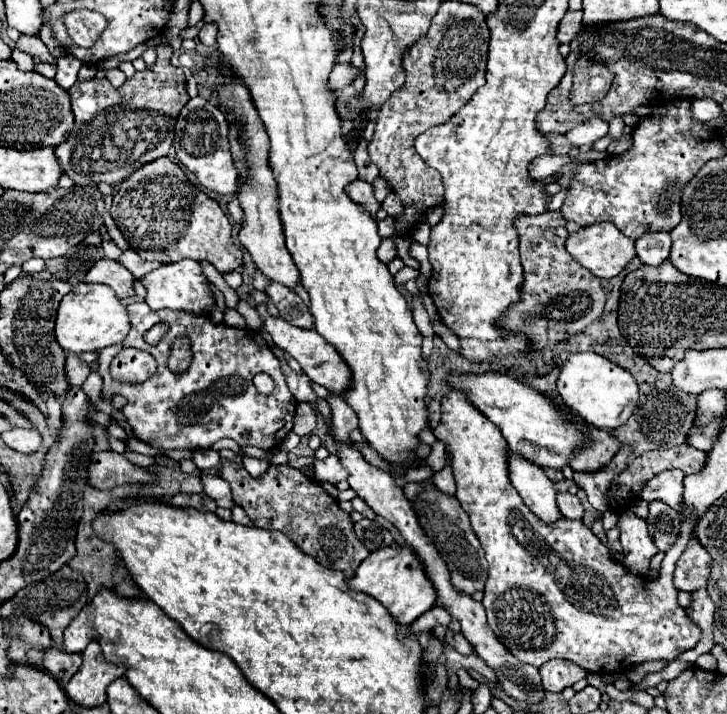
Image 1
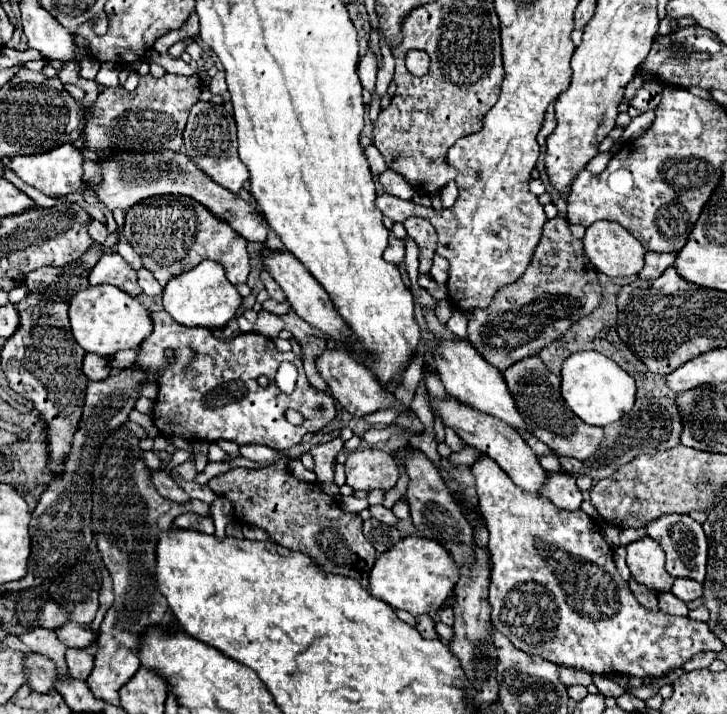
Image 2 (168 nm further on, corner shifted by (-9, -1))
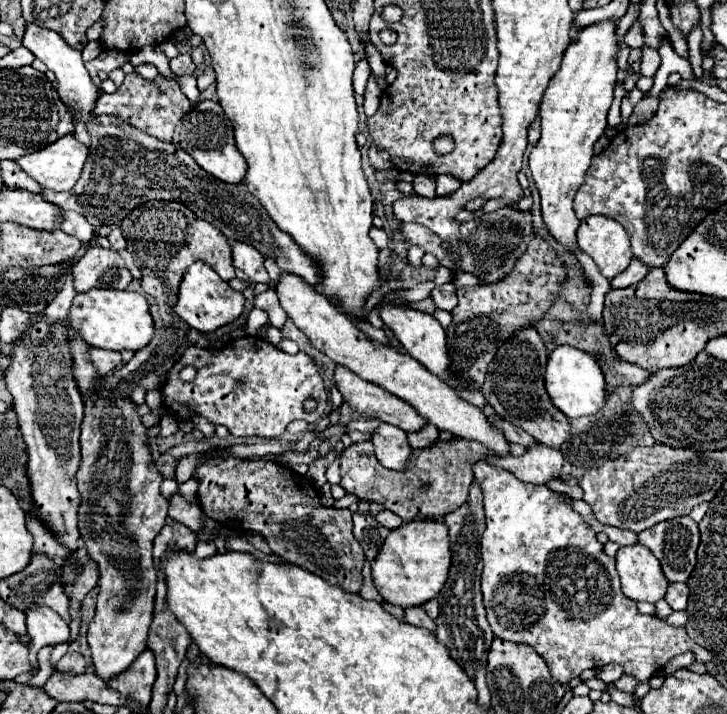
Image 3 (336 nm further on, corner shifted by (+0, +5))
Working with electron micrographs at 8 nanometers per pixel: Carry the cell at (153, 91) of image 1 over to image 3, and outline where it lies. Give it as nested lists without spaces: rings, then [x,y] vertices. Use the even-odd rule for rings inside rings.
[[[178,46],[178,48],[180,48],[180,56],[170,60],[170,70],[172,70],[174,78],[156,76],[154,80],[144,80],[136,72],[126,74],[122,86],[114,94],[100,92],[100,96],[96,100],[96,106],[94,106],[94,116],[96,114],[118,116],[118,118],[134,124],[134,128],[144,130],[146,134],[150,134],[150,136],[154,136],[162,142],[172,142],[172,134],[174,134],[174,128],[176,128],[178,120],[182,120],[182,116],[186,112],[190,112],[190,108],[192,108],[192,102],[184,96],[178,78],[180,76],[190,76],[196,70],[196,64],[190,58],[190,46]]]

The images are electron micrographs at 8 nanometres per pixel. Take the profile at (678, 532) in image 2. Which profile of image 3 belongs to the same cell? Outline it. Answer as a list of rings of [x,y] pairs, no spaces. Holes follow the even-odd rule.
[[[680,516],[674,520],[666,520],[662,524],[654,524],[654,528],[648,528],[638,534],[640,544],[648,546],[652,554],[660,560],[662,572],[670,582],[686,582],[696,566],[696,548],[700,542],[698,524],[690,516]]]

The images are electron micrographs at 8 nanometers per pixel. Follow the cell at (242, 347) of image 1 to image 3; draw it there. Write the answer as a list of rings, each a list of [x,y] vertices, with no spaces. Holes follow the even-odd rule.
[[[258,336],[236,338],[220,350],[188,344],[162,382],[160,396],[166,414],[174,420],[184,422],[194,416],[202,416],[214,426],[224,424],[232,436],[244,438],[278,438],[286,432],[286,426],[292,420],[306,420],[308,424],[314,424],[328,412],[328,392],[314,360],[304,352],[286,354]],[[186,364],[198,368],[192,382],[182,382],[178,378],[180,368]],[[306,398],[314,398],[318,402],[318,408],[310,414],[304,412],[302,406]]]

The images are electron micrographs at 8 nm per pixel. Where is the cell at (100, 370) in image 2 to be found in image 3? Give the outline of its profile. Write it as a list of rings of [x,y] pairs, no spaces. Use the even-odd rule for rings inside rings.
[[[90,348],[88,352],[90,352],[90,360],[96,366],[100,376],[106,376],[122,360],[120,352],[106,352],[106,350],[100,350],[100,348]]]

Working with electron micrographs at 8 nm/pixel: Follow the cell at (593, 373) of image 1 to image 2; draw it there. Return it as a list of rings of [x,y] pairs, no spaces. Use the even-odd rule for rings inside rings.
[[[575,352],[561,366],[561,396],[585,424],[607,426],[631,412],[635,382],[611,358],[599,352]]]

